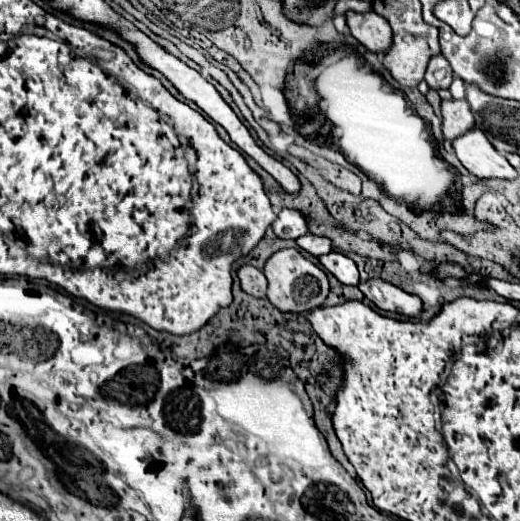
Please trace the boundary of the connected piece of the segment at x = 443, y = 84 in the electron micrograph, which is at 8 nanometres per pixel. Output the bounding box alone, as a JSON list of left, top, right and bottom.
[425,56,453,90]

